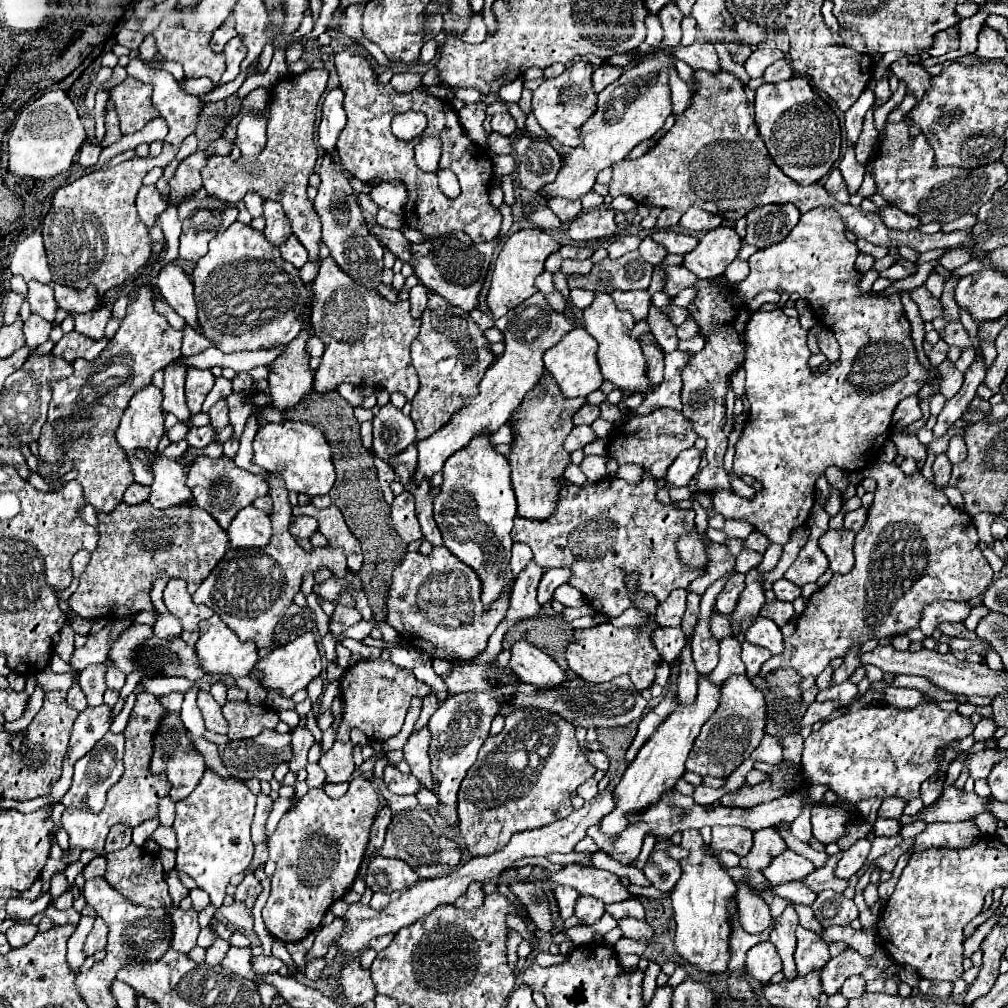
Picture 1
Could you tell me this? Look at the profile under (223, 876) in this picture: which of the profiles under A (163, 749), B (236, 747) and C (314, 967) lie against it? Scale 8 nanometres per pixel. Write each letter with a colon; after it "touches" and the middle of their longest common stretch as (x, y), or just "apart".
A: touches (194, 787)
B: touches (238, 778)
C: apart

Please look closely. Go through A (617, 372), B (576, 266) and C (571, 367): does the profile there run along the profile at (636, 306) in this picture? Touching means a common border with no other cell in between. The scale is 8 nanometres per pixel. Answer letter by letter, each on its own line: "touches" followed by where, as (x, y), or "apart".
A: touches (622, 309)
B: apart
C: apart

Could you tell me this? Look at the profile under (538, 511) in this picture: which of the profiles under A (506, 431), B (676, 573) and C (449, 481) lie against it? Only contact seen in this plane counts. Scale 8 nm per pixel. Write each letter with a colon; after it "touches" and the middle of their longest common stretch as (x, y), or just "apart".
A: touches (513, 429)
B: touches (551, 510)
C: touches (512, 484)

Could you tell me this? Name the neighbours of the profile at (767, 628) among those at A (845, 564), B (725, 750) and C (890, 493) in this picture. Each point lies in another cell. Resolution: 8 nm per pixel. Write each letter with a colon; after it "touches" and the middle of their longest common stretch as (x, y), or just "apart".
A: apart
B: apart
C: touches (783, 648)

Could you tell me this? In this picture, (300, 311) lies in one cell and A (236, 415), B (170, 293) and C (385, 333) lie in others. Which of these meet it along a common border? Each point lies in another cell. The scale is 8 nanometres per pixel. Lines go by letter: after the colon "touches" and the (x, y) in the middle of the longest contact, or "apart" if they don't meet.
A: apart
B: touches (195, 303)
C: touches (313, 298)

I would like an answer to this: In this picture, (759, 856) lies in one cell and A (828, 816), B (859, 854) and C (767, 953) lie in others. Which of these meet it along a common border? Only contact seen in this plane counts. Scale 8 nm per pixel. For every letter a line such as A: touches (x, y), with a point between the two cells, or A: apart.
A: apart
B: apart
C: apart

